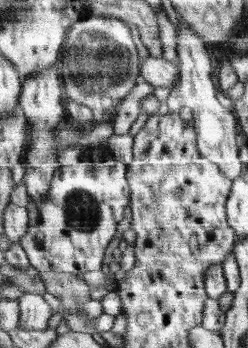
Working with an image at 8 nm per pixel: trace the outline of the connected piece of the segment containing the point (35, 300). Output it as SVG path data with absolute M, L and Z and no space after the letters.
M23 294L18 298L20 303L20 328L45 330L50 327L53 308L39 294Z

